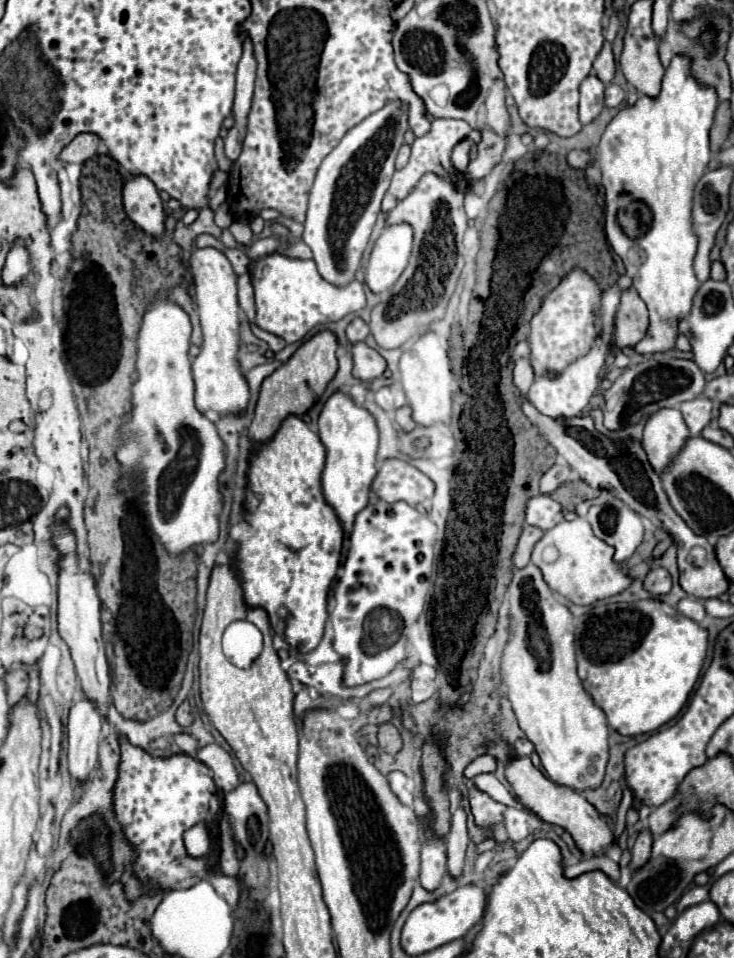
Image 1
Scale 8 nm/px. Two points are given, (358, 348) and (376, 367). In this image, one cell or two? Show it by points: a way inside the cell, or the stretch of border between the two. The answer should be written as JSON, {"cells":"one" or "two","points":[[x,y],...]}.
{"cells":"one","points":[[359,355]]}

